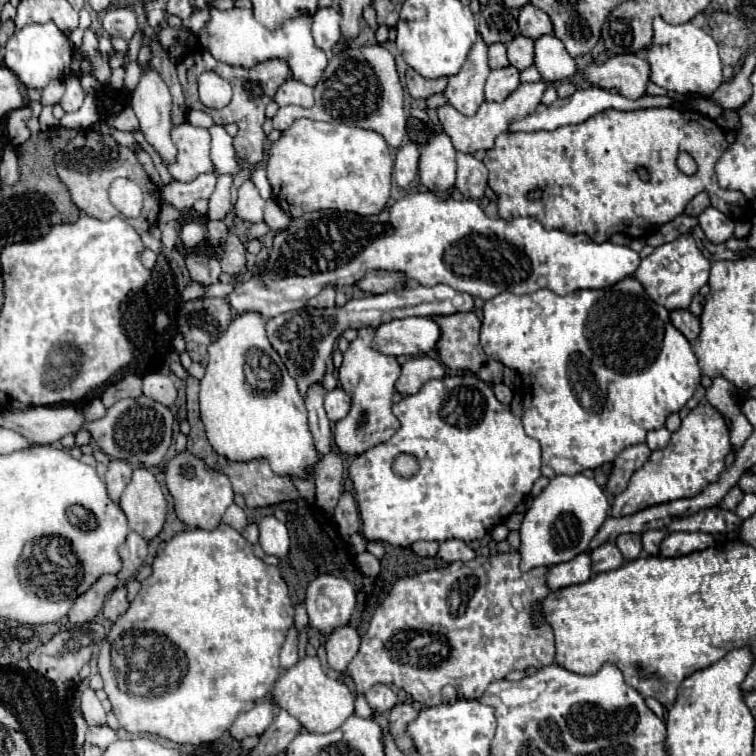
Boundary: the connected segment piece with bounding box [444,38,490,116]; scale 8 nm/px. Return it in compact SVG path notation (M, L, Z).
M478 38L476 46L472 48L472 54L468 54L464 70L448 78L448 88L444 96L450 106L454 106L466 116L476 114L476 110L484 102L484 84L490 74L486 52L488 46L484 46L484 42L480 42Z

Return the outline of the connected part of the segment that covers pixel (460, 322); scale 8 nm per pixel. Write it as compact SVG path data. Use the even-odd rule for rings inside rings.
M458 312L452 314L448 318L436 318L436 322L440 322L440 328L444 330L442 338L440 338L440 346L438 346L438 354L440 360L452 368L452 370L468 370L472 374L476 374L480 380L488 382L488 384L500 384L502 382L502 370L504 366L492 358L488 358L480 346L478 334L480 334L480 320L474 312Z

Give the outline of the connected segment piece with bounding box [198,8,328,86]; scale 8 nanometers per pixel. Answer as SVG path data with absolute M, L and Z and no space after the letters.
M234 8L234 10L226 10L226 12L212 10L212 18L198 32L198 40L200 40L202 48L210 50L210 54L214 58L228 62L228 64L244 66L244 68L252 68L260 62L274 60L274 58L286 60L292 70L292 78L302 80L308 86L316 86L324 74L328 56L324 50L320 50L314 44L310 26L312 26L312 16L300 16L300 18L288 20L282 30L270 32L268 28L260 26L260 22L254 20L250 10L242 10L242 8Z

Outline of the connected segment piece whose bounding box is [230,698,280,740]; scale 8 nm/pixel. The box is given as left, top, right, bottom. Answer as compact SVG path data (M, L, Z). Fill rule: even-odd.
M262 700L258 702L252 710L248 710L248 714L240 714L240 718L236 718L236 722L230 728L230 734L236 740L244 740L248 736L258 736L262 734L270 722L276 718L280 710L272 710L272 700Z

